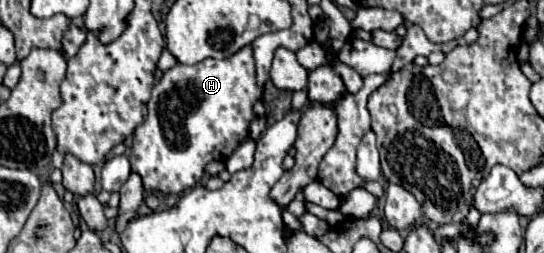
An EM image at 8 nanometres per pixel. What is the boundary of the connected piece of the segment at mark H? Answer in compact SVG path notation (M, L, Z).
M245 45L243 49L239 49L239 53L227 59L205 59L195 65L177 63L175 67L165 71L151 91L151 99L147 103L149 113L145 121L135 129L129 155L131 169L141 175L143 187L147 191L161 193L183 193L195 187L201 181L205 165L211 159L225 161L249 137L249 123L255 119L253 105L261 99L261 93L263 87L255 77L255 59L251 45Z

